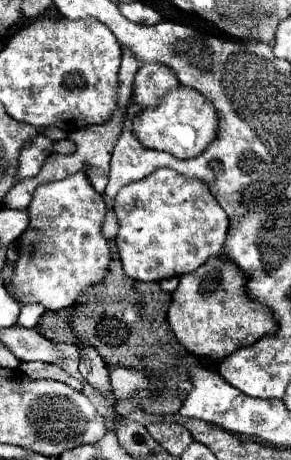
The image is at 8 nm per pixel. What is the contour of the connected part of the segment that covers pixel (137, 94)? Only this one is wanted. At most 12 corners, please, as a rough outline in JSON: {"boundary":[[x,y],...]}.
{"boundary":[[160,63],[142,65],[134,77],[132,103],[156,107],[178,77]]}

